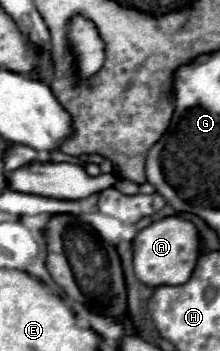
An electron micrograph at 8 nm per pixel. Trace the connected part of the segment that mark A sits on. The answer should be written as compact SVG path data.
M166 217L150 223L134 237L132 255L134 273L142 283L150 287L182 285L190 279L192 269L196 267L196 261L200 257L200 237L194 223L184 221L180 217Z

